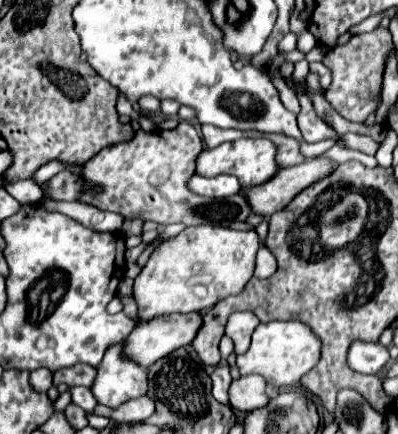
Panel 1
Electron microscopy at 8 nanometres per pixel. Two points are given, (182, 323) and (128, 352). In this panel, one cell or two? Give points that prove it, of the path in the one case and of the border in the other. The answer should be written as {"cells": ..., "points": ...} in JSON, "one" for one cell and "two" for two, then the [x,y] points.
{"cells":"one","points":[[144,346]]}

